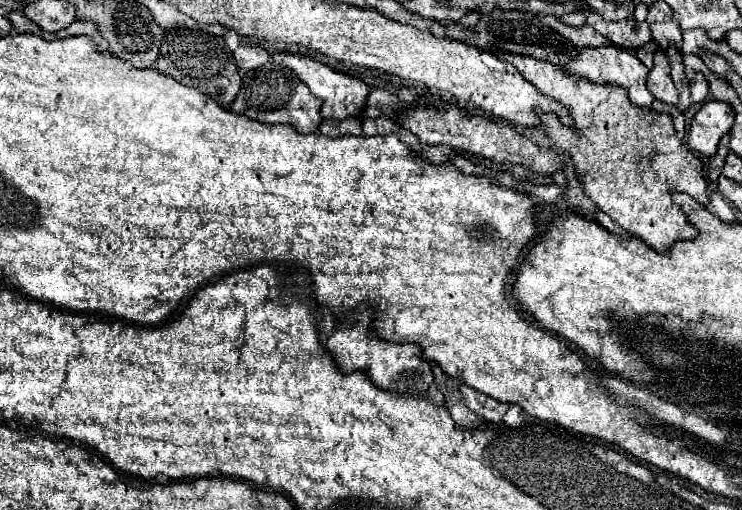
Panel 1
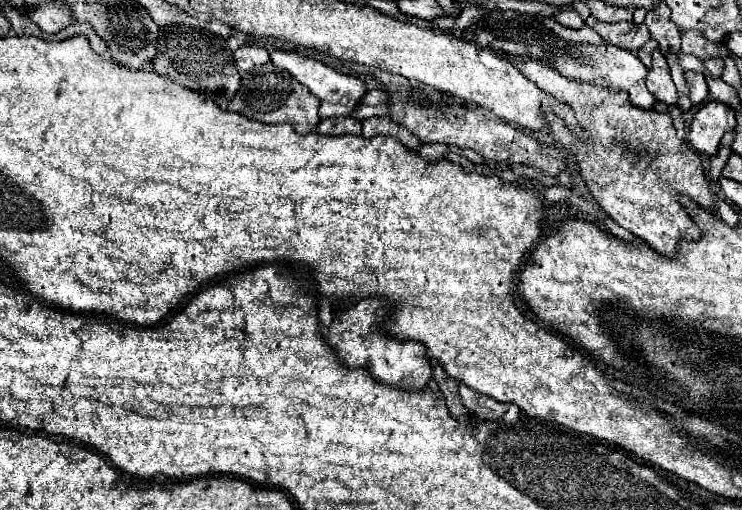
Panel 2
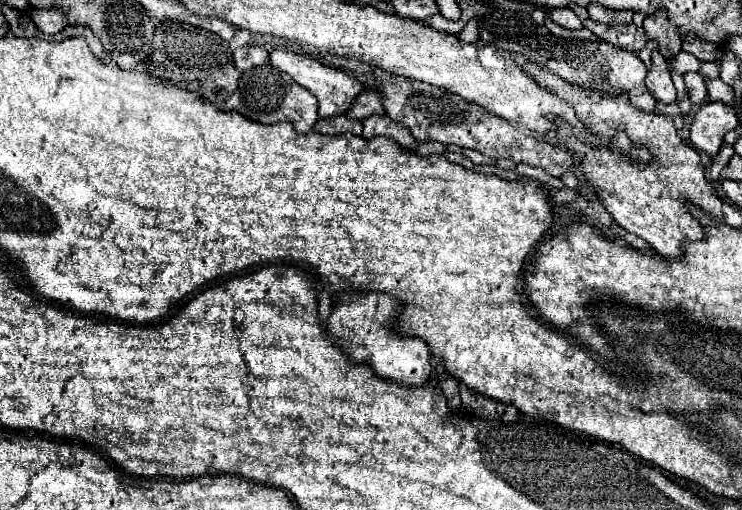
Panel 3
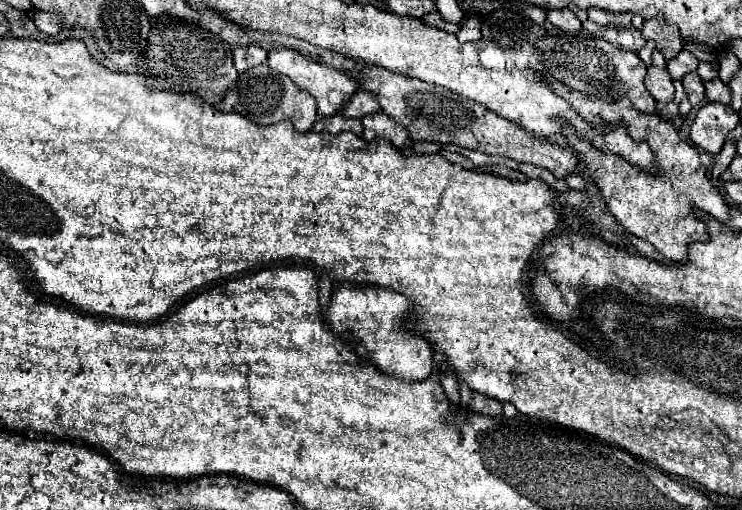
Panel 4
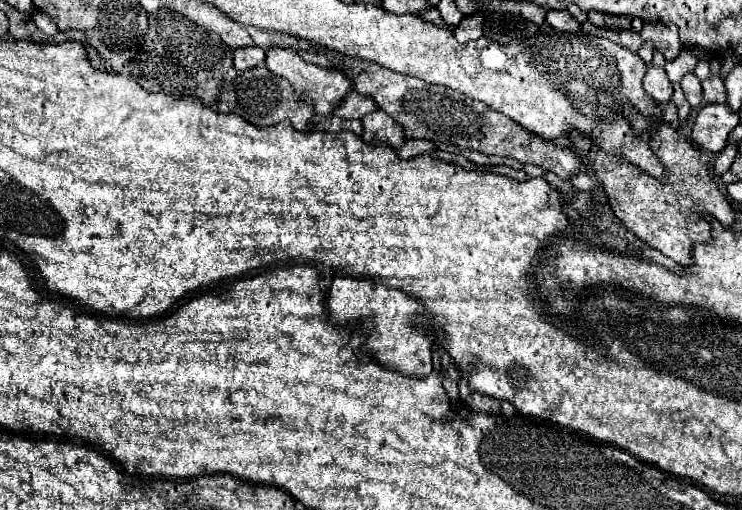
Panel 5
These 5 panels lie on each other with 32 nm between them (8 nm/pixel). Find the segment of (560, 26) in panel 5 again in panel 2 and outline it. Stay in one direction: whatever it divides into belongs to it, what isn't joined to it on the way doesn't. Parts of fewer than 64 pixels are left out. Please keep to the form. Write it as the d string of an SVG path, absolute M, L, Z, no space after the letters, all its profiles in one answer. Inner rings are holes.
M568 8L560 10L554 18L556 18L556 22L560 22L566 28L582 28L584 26L584 20L574 10L568 10Z

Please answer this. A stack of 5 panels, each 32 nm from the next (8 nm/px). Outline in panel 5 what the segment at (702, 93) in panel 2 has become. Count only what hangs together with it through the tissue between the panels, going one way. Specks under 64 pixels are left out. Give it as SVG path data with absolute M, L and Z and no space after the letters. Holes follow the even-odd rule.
M686 74L680 82L682 90L684 90L684 96L686 100L690 102L690 106L698 106L700 100L702 100L702 86L700 86L700 80L694 76L694 74Z

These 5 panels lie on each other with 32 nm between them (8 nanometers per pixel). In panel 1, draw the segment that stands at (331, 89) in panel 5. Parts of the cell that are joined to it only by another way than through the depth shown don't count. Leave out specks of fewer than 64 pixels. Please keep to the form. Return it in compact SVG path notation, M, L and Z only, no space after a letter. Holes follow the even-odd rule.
M278 52L278 54L274 54L274 62L290 68L298 76L298 80L302 80L310 88L310 92L322 100L322 110L320 110L322 118L342 120L348 116L356 116L360 112L360 108L364 108L364 102L368 96L368 86L362 80L348 76L348 74L342 74L342 72L336 72L336 70L328 68L326 64L320 64L308 56Z

